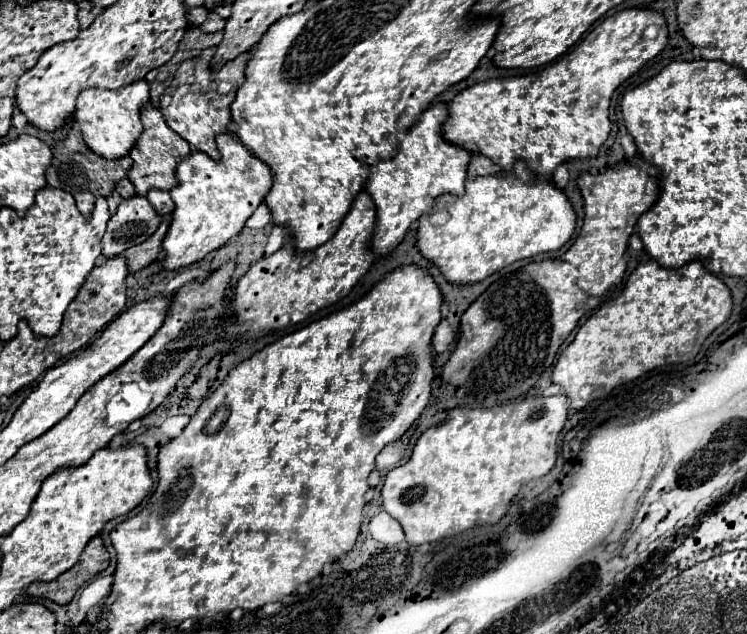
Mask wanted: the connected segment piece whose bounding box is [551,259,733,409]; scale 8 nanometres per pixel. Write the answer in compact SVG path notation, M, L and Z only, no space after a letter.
M655 259L641 263L627 279L625 289L615 299L603 303L577 331L573 343L569 343L553 371L551 381L563 387L563 393L569 397L571 407L583 409L591 401L609 395L617 385L629 383L657 367L671 363L685 363L693 359L703 341L723 325L731 315L731 291L729 287L713 273L709 273L699 261L691 261L679 269L665 269Z

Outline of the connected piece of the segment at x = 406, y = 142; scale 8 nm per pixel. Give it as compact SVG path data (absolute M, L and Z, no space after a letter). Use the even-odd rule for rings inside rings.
M445 103L431 105L419 121L405 133L401 139L399 153L387 163L379 163L371 169L367 193L371 195L377 211L375 233L371 239L371 251L377 255L391 253L405 237L409 225L417 221L423 213L429 213L437 201L437 197L451 193L463 195L465 193L465 179L467 179L467 165L471 155L455 147L439 135L441 123L447 117Z

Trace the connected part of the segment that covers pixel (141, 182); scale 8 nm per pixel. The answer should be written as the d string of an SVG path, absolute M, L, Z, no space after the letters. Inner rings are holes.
M151 103L143 105L141 123L143 123L143 135L139 137L137 145L131 151L133 167L131 167L127 177L135 185L137 195L147 195L149 189L171 191L175 187L175 165L179 161L183 161L185 155L191 153L191 145L187 145L187 141L183 141L175 131L171 131L167 127L165 119L161 117L161 113Z

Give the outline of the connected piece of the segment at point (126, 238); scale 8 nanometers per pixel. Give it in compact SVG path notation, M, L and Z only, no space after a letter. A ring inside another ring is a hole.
M131 197L123 201L107 223L103 237L103 257L115 257L133 245L147 241L161 225L161 215L147 197Z

